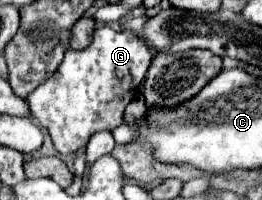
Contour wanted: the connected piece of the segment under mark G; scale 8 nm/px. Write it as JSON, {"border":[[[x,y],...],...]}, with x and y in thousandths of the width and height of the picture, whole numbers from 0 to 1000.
{"border":[[[370,130],[347,220],[324,250],[256,250],[248,260],[248,290],[240,290],[233,330],[218,340],[218,360],[202,380],[187,380],[156,430],[141,430],[103,480],[126,590],[187,650],[195,700],[202,700],[210,740],[225,750],[225,770],[286,770],[332,730],[340,690],[363,660],[393,660],[393,650],[431,660],[469,610],[477,540],[523,480],[538,410],[553,390],[553,360],[576,320],[576,290],[584,290],[584,260],[531,170],[515,170],[500,150],[447,160],[424,130]]]}

